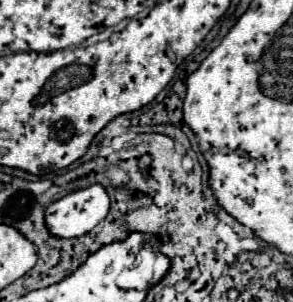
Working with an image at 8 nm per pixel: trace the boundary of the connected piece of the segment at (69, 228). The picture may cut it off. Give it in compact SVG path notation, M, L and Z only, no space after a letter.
M101 185L73 191L45 209L45 223L53 235L85 235L107 217L109 195Z

